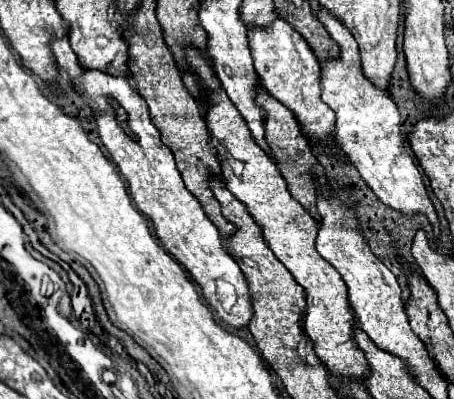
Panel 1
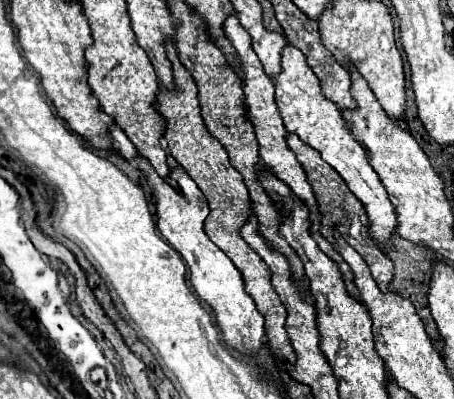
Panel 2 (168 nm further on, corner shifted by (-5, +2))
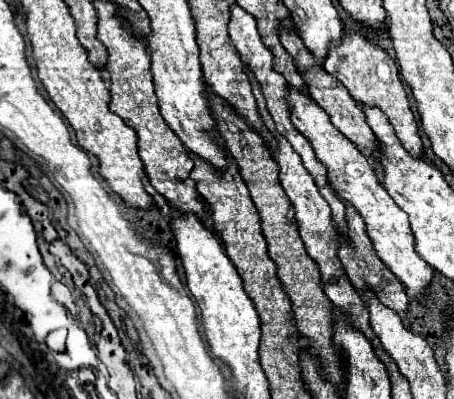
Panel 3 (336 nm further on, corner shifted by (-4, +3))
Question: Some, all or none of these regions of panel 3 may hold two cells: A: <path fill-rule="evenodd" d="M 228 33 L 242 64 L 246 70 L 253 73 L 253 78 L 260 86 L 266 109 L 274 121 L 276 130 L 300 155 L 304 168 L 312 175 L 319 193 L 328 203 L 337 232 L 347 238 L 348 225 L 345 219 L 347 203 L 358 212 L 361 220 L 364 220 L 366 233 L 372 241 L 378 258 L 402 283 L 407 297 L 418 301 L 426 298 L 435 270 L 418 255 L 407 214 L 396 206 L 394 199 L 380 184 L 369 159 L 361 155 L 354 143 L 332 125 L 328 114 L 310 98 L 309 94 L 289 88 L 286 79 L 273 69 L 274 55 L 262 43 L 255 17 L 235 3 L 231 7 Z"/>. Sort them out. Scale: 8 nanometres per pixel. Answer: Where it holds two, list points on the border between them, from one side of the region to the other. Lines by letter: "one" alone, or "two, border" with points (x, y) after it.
A: two, border (289, 88), (286, 97), (289, 119), (324, 165), (328, 184), (346, 202)

